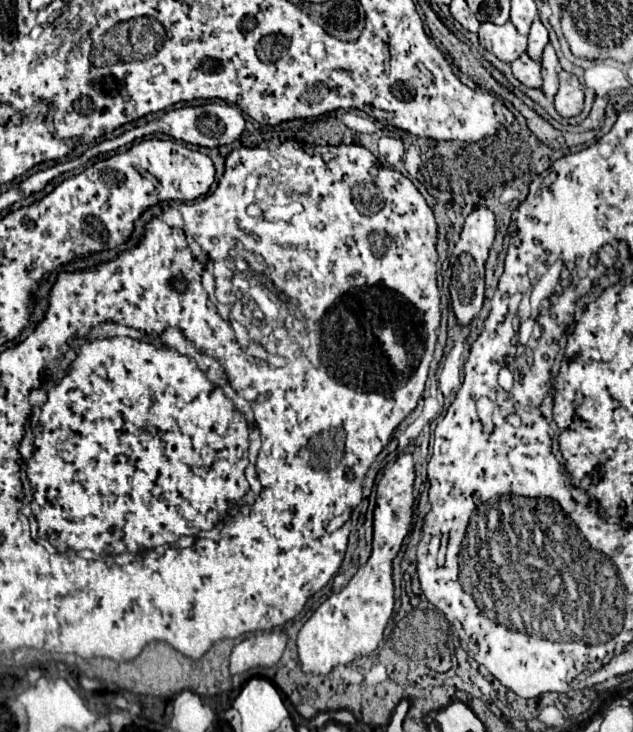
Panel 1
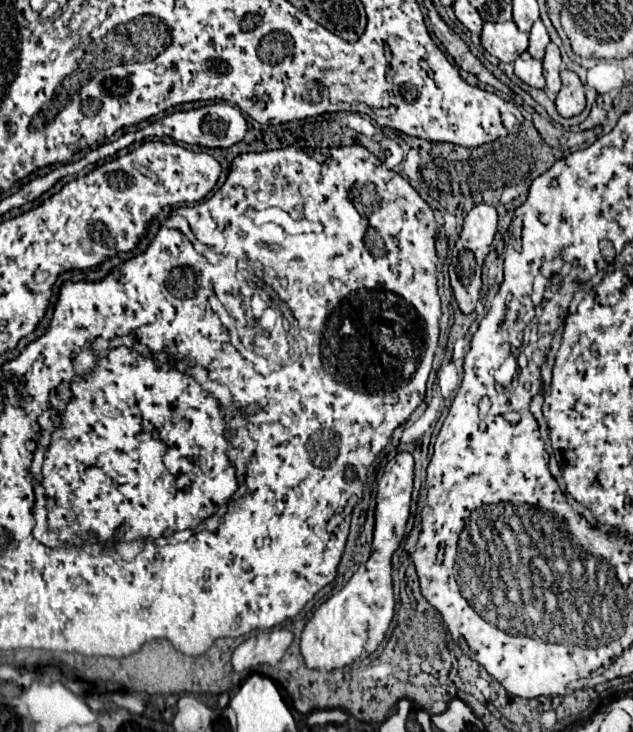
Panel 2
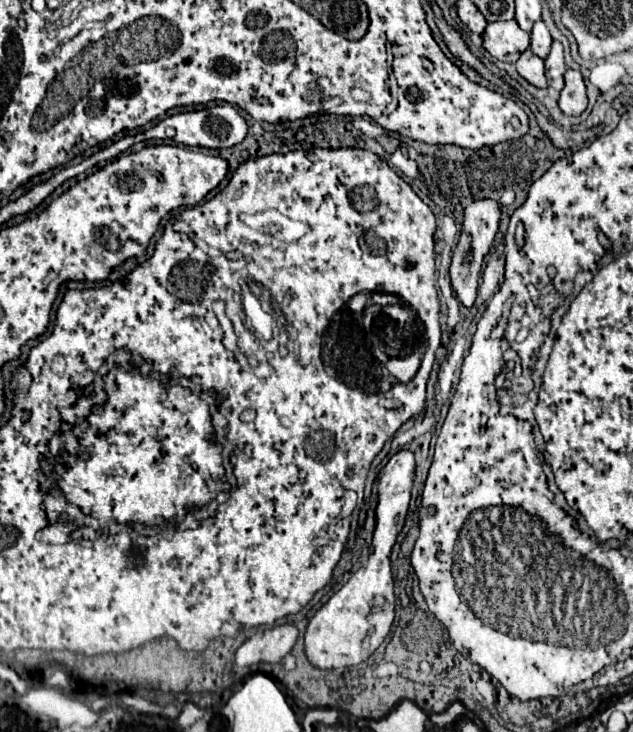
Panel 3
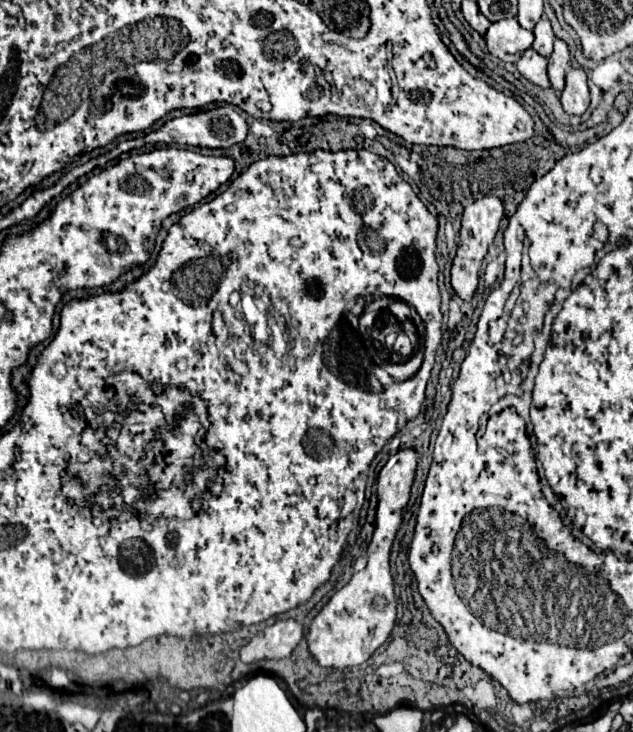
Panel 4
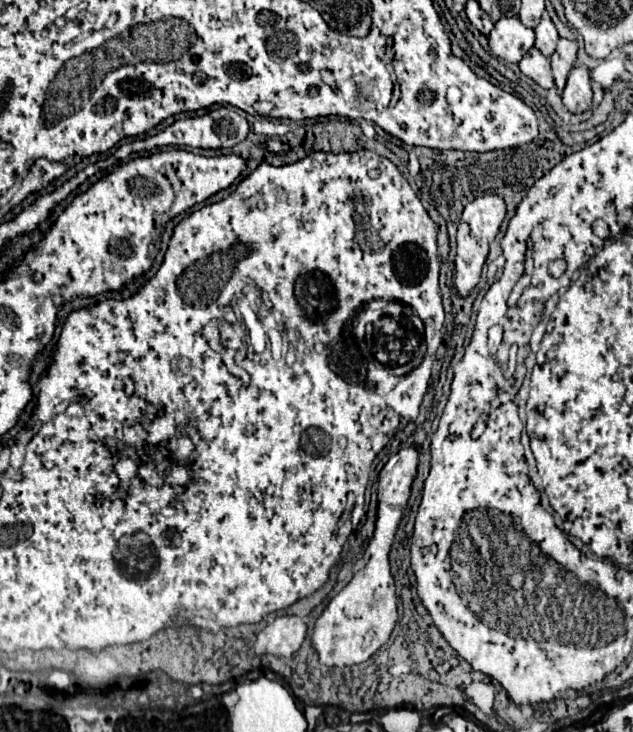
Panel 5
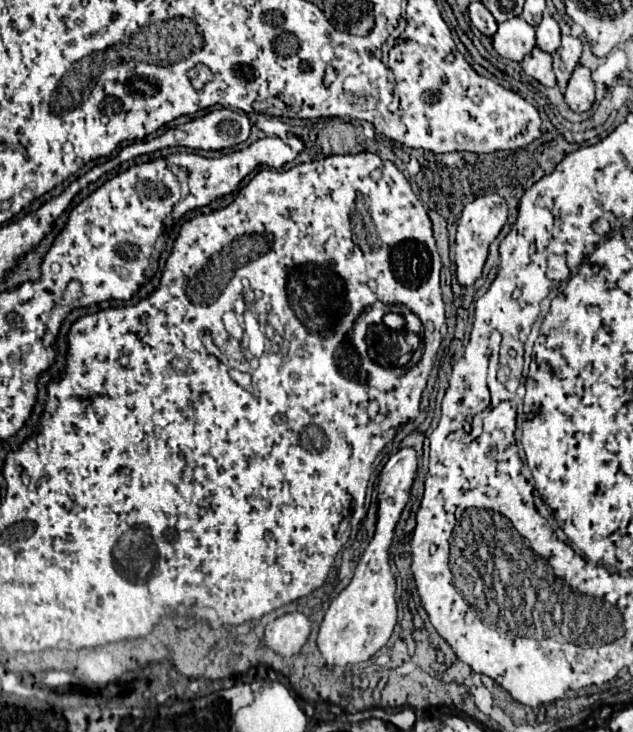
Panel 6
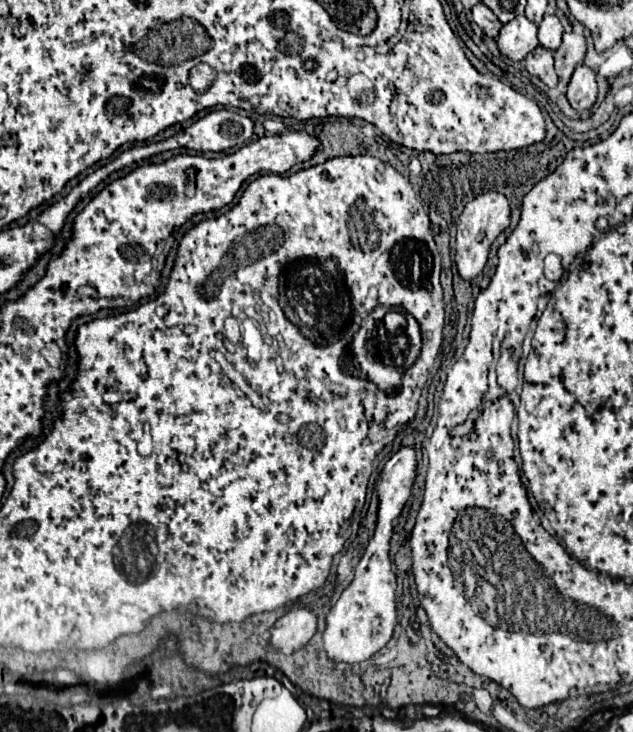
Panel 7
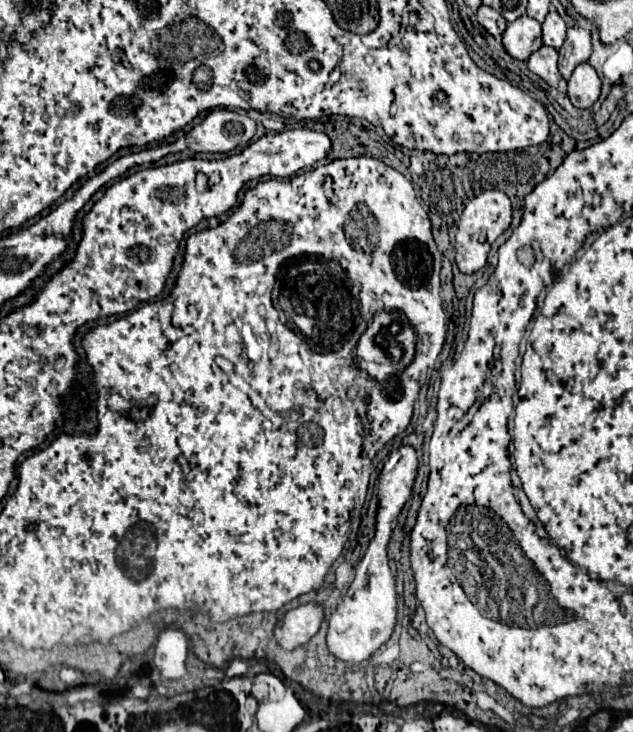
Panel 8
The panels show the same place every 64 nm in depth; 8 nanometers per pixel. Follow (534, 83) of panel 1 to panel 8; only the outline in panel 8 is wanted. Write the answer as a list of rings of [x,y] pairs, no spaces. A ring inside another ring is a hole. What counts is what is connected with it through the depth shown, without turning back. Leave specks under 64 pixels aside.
[[[542,46],[540,50],[532,52],[532,56],[526,60],[530,72],[538,74],[552,88],[556,88],[558,82],[562,80],[556,62],[558,62],[558,52],[554,48],[548,48],[548,46]]]

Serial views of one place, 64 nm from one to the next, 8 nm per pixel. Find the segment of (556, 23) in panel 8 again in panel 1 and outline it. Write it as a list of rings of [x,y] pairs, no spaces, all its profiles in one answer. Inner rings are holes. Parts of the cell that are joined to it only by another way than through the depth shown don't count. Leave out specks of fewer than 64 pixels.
[[[536,18],[532,22],[532,28],[530,28],[530,34],[528,34],[528,56],[534,60],[534,62],[540,62],[542,58],[542,50],[544,46],[548,44],[548,30],[542,26],[542,22]]]

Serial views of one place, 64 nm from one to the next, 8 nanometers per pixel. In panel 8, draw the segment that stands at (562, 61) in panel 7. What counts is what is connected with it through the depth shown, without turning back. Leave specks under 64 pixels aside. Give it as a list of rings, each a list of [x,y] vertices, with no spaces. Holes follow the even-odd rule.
[[[578,26],[570,28],[566,34],[566,40],[562,44],[562,48],[558,50],[560,58],[558,58],[558,70],[562,74],[564,80],[568,80],[574,72],[574,68],[582,62],[586,62],[592,54],[592,46],[590,46],[590,32],[582,30]]]

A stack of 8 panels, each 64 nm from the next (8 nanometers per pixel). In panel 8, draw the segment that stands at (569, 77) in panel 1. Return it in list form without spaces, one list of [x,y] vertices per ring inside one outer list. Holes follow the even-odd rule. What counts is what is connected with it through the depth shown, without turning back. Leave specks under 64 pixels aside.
[[[578,64],[568,80],[568,98],[578,110],[590,108],[600,96],[600,78],[590,64]]]

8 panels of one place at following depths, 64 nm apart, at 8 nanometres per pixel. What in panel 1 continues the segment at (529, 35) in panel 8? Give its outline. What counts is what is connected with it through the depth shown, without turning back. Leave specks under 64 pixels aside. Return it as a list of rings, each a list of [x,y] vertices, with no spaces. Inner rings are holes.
[[[512,22],[502,26],[496,24],[480,24],[480,46],[492,52],[502,62],[514,62],[520,54],[526,52],[526,36],[522,36]]]

